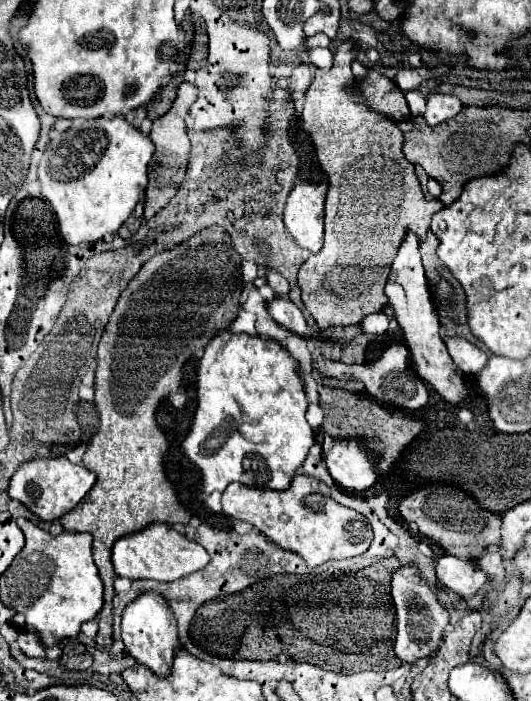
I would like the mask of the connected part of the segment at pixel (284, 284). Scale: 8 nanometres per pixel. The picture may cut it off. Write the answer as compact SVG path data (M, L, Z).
M268 266L266 280L268 280L268 284L274 288L274 292L276 292L278 296L288 296L290 284L288 284L288 280L286 280L286 278L276 270L276 268L270 268L270 266Z

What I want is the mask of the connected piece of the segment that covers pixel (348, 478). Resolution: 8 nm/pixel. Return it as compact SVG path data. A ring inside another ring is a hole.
M340 440L324 460L338 486L360 492L370 488L378 478L374 470L374 456L376 454L366 450L366 446L360 446L358 440Z

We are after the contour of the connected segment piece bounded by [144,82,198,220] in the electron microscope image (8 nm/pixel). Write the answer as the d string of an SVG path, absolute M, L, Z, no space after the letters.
M182 82L176 94L176 100L172 108L154 120L152 130L150 130L150 140L156 146L156 152L148 164L148 186L146 186L146 206L144 206L144 218L152 218L158 210L162 210L174 196L176 190L180 188L184 176L186 176L186 164L188 164L188 154L190 154L190 142L186 136L186 126L184 126L184 116L188 114L190 106L196 102L198 88L194 88L188 82Z

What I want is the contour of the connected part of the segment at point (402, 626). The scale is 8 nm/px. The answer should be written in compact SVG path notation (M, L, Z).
M404 566L392 574L392 598L396 606L396 640L394 652L404 664L412 664L418 658L432 656L442 640L442 630L448 624L448 612L438 602L436 594L428 586L426 578L418 572L416 566Z

